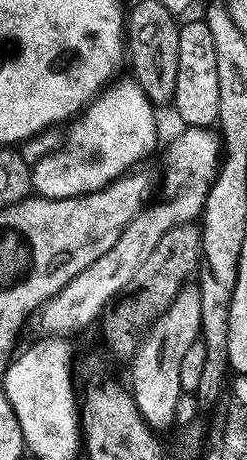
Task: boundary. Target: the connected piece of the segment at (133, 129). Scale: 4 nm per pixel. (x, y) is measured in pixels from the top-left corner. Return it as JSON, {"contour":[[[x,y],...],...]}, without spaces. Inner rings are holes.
{"contour":[[[125,76],[102,88],[101,97],[100,93],[94,96],[93,102],[81,110],[68,126],[61,149],[32,164],[34,190],[52,191],[57,195],[94,193],[136,170],[144,162],[141,160],[156,147],[155,106],[139,83],[132,76]]]}

